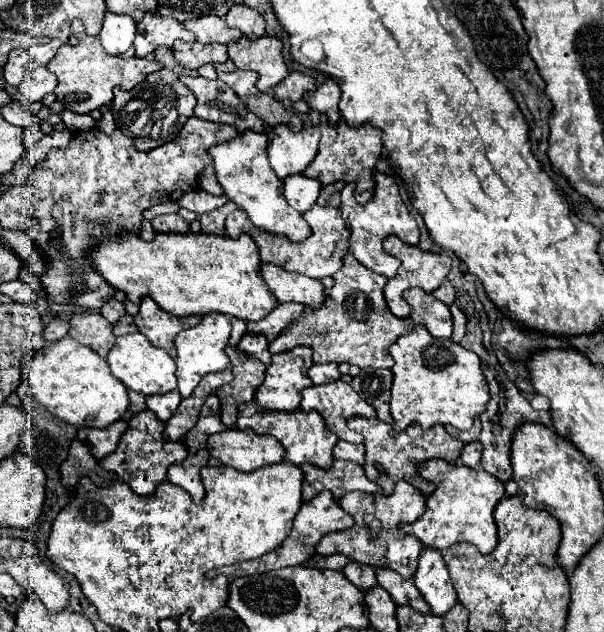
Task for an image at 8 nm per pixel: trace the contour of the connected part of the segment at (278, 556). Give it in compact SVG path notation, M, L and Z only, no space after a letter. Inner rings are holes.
M323 490L313 500L305 502L301 506L301 510L297 512L295 520L293 520L291 534L287 536L287 540L279 548L271 550L269 554L261 556L257 560L237 564L235 566L235 570L237 570L235 576L251 576L251 574L261 574L261 572L269 572L269 570L279 570L279 568L285 568L285 566L297 566L297 564L305 562L315 552L315 544L323 538L323 534L339 532L339 530L345 530L345 528L351 528L351 526L353 526L353 518L345 510L339 508L337 500L333 498L333 494L329 490Z

